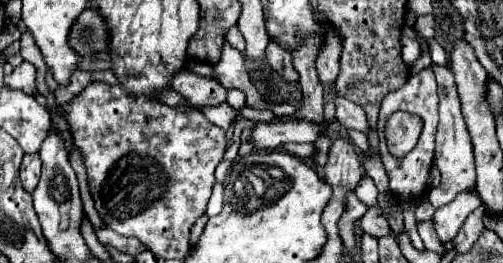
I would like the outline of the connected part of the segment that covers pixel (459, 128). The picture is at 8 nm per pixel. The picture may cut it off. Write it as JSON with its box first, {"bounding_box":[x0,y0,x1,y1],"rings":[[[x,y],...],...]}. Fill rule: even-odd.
{"bounding_box":[428,64,476,208],"rings":[[[432,64],[430,66],[436,82],[438,82],[438,96],[440,96],[440,124],[436,132],[436,168],[442,172],[442,182],[438,188],[428,192],[428,200],[434,208],[440,208],[448,204],[452,198],[456,198],[456,192],[466,192],[476,186],[476,172],[474,172],[474,154],[472,154],[472,144],[470,144],[470,132],[464,122],[464,116],[460,112],[460,98],[458,90],[454,84],[454,74],[450,68]]]}

